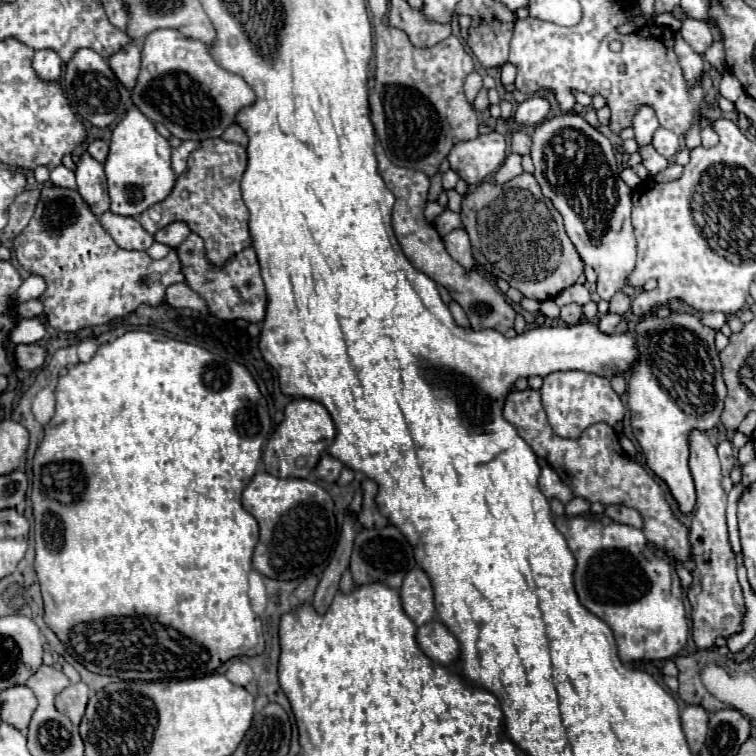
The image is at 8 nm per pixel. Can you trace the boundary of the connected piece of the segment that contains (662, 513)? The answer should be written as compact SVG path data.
M531 388L511 390L507 394L503 416L517 428L519 436L533 448L533 452L549 462L549 466L559 474L563 484L573 490L573 496L581 496L587 502L601 502L603 506L623 504L635 508L643 518L643 534L647 536L647 540L661 548L669 558L681 562L689 572L695 570L689 528L681 524L679 518L673 514L659 482L655 482L655 478L639 462L631 460L623 452L617 432L609 424L593 424L577 440L559 438L557 434L553 434L547 422L539 390Z

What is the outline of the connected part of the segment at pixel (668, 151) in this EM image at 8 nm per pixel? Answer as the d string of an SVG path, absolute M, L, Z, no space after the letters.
M657 128L651 144L667 160L671 160L675 156L675 152L679 150L679 138L677 138L677 134L671 132L671 130L667 130L667 128Z

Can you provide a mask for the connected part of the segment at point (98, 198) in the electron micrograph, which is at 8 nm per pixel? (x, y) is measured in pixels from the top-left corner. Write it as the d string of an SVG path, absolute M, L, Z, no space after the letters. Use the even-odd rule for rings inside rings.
M83 152L77 164L77 190L91 206L95 216L101 216L109 210L109 196L107 196L107 182L103 164L99 164L89 152Z

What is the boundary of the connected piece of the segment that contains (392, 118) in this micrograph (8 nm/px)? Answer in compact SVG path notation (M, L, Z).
M375 24L375 88L369 94L371 104L371 122L381 146L387 152L387 158L395 166L405 166L421 170L429 178L437 174L439 164L447 158L451 146L463 140L473 140L479 136L477 116L473 106L463 96L463 82L467 74L475 72L473 58L467 54L463 42L457 36L449 36L431 48L415 48L403 30L391 28L387 24Z

